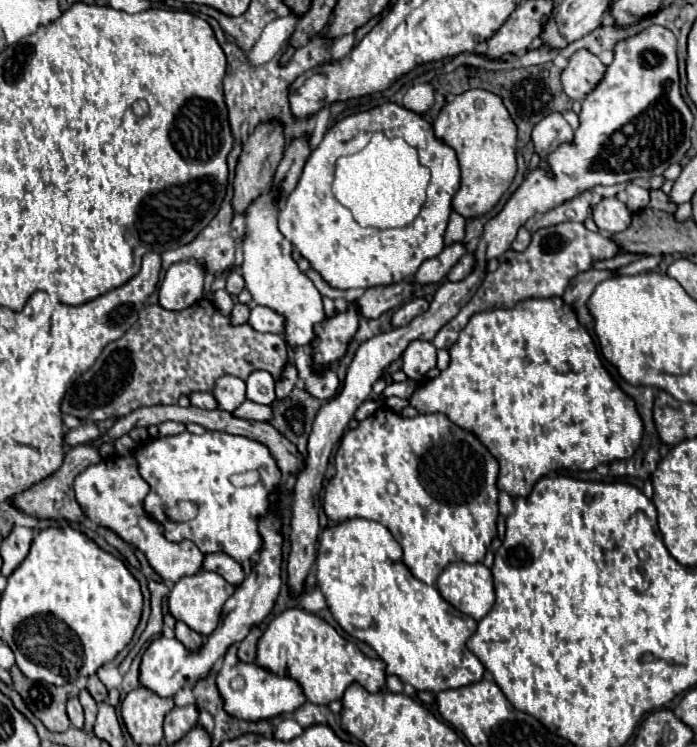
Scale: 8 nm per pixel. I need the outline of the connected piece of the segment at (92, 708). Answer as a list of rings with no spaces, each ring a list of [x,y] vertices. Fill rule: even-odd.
[[[80,690],[80,704],[84,708],[84,716],[86,716],[86,728],[84,730],[92,730],[94,726],[94,720],[96,720],[96,714],[98,714],[98,704],[96,700],[90,696],[88,690]]]

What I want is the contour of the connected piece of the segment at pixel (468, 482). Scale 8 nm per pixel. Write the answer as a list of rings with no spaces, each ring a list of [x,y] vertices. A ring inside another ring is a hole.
[[[380,406],[358,428],[348,430],[338,446],[336,476],[328,482],[324,494],[324,512],[332,524],[350,518],[374,518],[386,526],[402,546],[401,561],[414,578],[434,586],[442,568],[450,562],[482,562],[488,546],[496,538],[498,520],[498,460],[470,430],[454,424],[446,414],[418,414],[406,418],[388,406]]]

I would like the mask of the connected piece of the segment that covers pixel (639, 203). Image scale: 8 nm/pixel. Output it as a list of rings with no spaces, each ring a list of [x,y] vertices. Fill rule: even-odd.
[[[628,182],[628,186],[626,186],[626,196],[628,196],[626,204],[628,204],[628,208],[632,212],[638,212],[638,210],[646,208],[648,202],[650,202],[648,190],[642,188],[642,186],[638,186],[638,184],[632,184],[632,182]]]

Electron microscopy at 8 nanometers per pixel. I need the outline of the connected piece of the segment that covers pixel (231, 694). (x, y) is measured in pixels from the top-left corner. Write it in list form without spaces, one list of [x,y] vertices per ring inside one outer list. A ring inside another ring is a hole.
[[[232,644],[224,656],[224,664],[222,664],[222,670],[218,672],[218,690],[224,698],[224,710],[234,716],[234,718],[242,718],[242,720],[268,720],[268,718],[274,718],[278,714],[290,714],[294,710],[298,710],[304,702],[306,702],[306,696],[304,696],[304,690],[302,686],[290,678],[290,676],[276,676],[268,670],[264,670],[260,664],[246,664],[242,660],[238,660],[236,656],[236,644]],[[232,682],[238,682],[240,686],[234,688]]]

